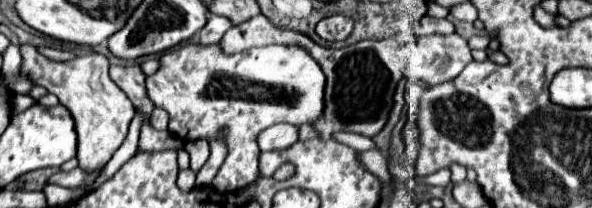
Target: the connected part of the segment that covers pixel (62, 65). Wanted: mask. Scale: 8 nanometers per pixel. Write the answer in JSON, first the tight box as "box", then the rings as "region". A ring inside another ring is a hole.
{"box":[21,44,135,172],"region":[[[21,44],[23,54],[23,74],[27,74],[35,84],[45,86],[51,94],[59,98],[59,102],[69,108],[75,118],[75,130],[79,136],[77,160],[81,170],[95,172],[103,164],[109,162],[113,152],[127,138],[127,128],[135,116],[135,108],[131,106],[125,92],[109,78],[109,62],[103,54],[87,54],[77,56],[67,62],[55,62],[37,52],[31,44]]]}

